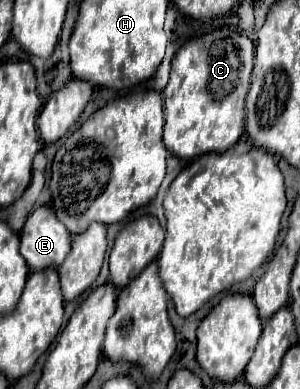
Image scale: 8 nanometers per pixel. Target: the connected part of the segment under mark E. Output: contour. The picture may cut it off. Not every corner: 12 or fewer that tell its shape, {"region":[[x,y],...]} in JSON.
{"region":[[50,206],[28,216],[20,252],[30,270],[60,266],[70,232]]}

